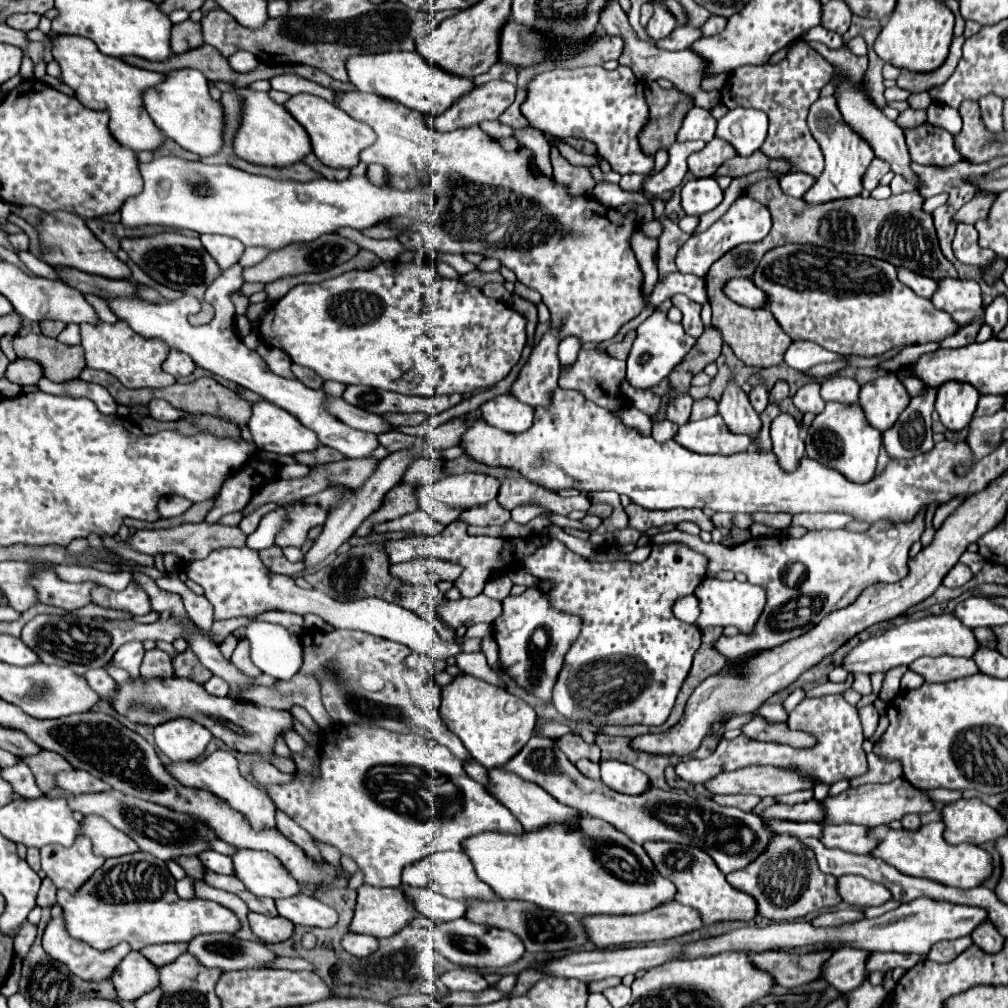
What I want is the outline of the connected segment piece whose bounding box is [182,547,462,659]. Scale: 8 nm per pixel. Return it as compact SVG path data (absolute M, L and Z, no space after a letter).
M236 547L216 549L206 559L184 561L182 571L188 575L188 579L204 587L206 599L214 607L216 621L260 615L264 611L290 611L298 615L314 613L314 615L320 615L332 627L366 631L366 633L402 643L416 653L428 655L430 659L448 659L448 657L456 657L458 653L462 653L462 647L458 641L456 643L442 641L438 633L426 621L416 617L412 611L402 609L400 605L388 603L377 597L366 597L356 600L356 603L338 603L324 593L304 591L294 583L292 577L268 571L260 555L250 549L236 549Z

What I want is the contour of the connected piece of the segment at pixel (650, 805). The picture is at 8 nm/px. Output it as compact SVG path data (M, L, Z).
M532 737L528 745L524 745L524 749L518 753L518 757L512 757L512 761L508 761L508 765L502 765L500 769L516 773L518 777L540 785L564 805L608 821L640 845L644 845L646 841L668 841L704 849L724 875L740 871L756 857L760 857L760 853L764 853L764 849L776 835L754 813L746 813L736 807L722 807L710 797L690 797L686 793L662 791L656 787L636 797L616 793L602 781L586 779L576 769L576 765L570 763L554 745L554 739L548 737Z

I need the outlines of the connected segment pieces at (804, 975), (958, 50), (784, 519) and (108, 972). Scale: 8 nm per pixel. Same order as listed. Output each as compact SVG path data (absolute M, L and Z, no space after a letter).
M768 951L768 953L756 953L752 955L752 963L776 979L776 985L794 989L804 983L812 983L822 977L824 963L832 957L832 951L820 951L820 953L782 953L782 951Z
M964 35L954 37L952 45L950 45L950 53L944 61L944 65L940 65L940 69L934 69L932 73L908 73L904 71L898 79L896 85L902 89L908 89L910 93L920 93L920 91L928 91L936 85L942 85L956 69L960 55L962 55L962 43L964 43Z
M752 513L752 523L764 523L768 527L784 531L790 525L790 515L788 513Z
M56 917L56 919L50 919L46 931L44 931L44 937L42 937L42 947L44 951L54 959L54 961L60 961L64 965L68 965L68 969L78 975L80 979L84 981L104 981L108 977L112 977L114 969L118 967L118 963L130 953L130 945L128 943L120 943L108 951L98 951L98 949L92 949L88 943L84 941L78 941L74 937L70 937L64 929L64 921L62 917Z

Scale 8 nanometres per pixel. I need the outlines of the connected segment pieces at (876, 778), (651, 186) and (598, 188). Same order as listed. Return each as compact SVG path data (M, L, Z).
M868 753L868 773L862 777L856 777L850 781L852 787L864 785L864 783L890 783L896 777L900 777L900 765L896 765L896 761L880 761L880 757L876 757L876 753Z
M686 141L686 143L674 143L670 149L668 149L668 163L662 171L658 171L656 175L652 177L646 177L644 179L644 187L648 187L648 191L654 191L654 195L662 195L664 191L670 191L670 189L676 189L688 167L686 167L686 159L688 155L692 155L694 151L700 151L704 149L704 141Z
M609 182L597 184L592 191L592 196L607 207L617 208L627 202L634 202L639 205L649 203L642 194L624 191L619 184Z

